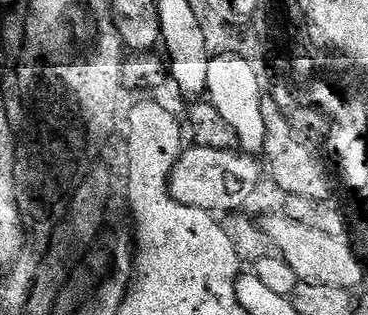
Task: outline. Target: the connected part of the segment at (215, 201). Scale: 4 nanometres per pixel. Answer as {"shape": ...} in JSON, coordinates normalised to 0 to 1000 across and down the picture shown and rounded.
{"shape":[[[527,457],[495,483],[459,597],[486,644],[541,657],[582,683],[630,683],[663,667],[666,648],[709,587],[709,524],[696,495],[644,473],[576,473]]]}

